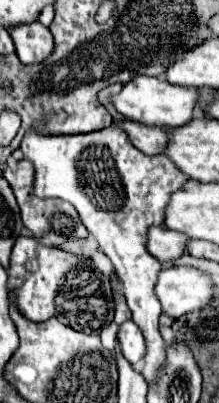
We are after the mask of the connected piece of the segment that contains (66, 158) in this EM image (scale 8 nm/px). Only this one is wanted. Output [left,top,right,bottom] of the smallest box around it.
[20,125,188,385]

